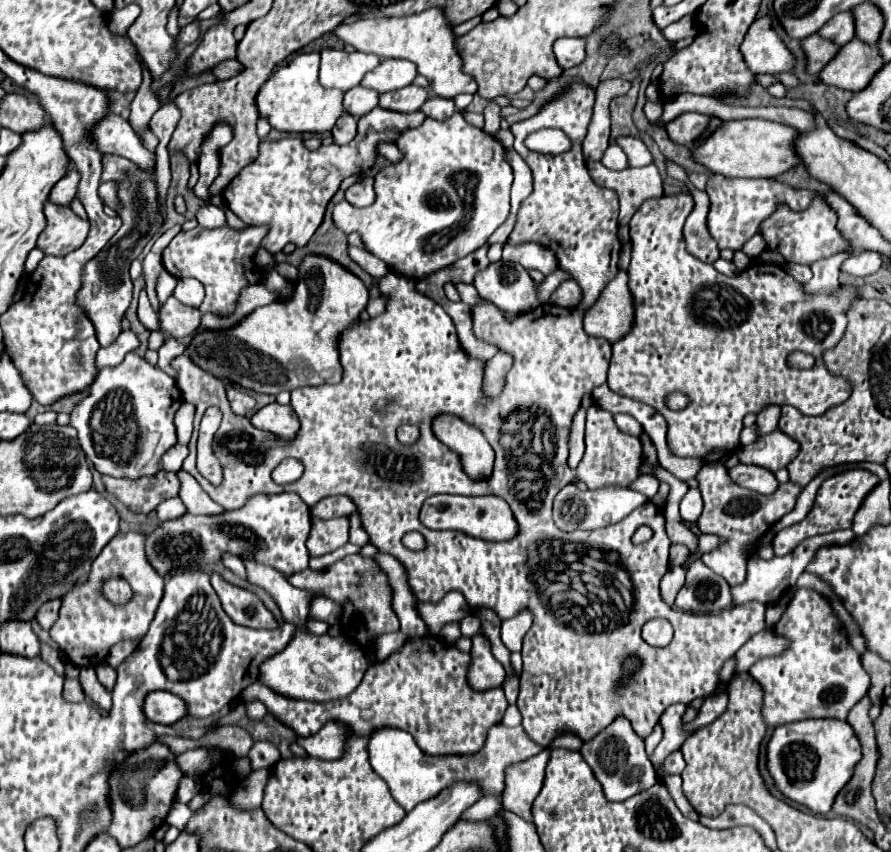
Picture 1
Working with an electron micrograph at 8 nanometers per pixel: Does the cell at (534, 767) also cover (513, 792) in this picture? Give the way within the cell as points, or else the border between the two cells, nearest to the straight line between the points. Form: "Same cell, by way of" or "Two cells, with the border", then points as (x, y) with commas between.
Same cell, by way of (526, 781)

